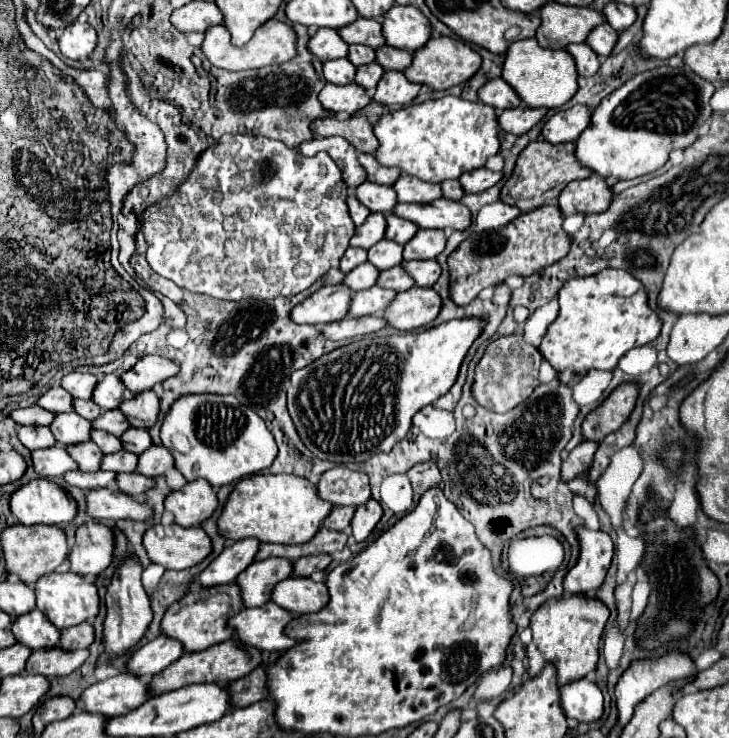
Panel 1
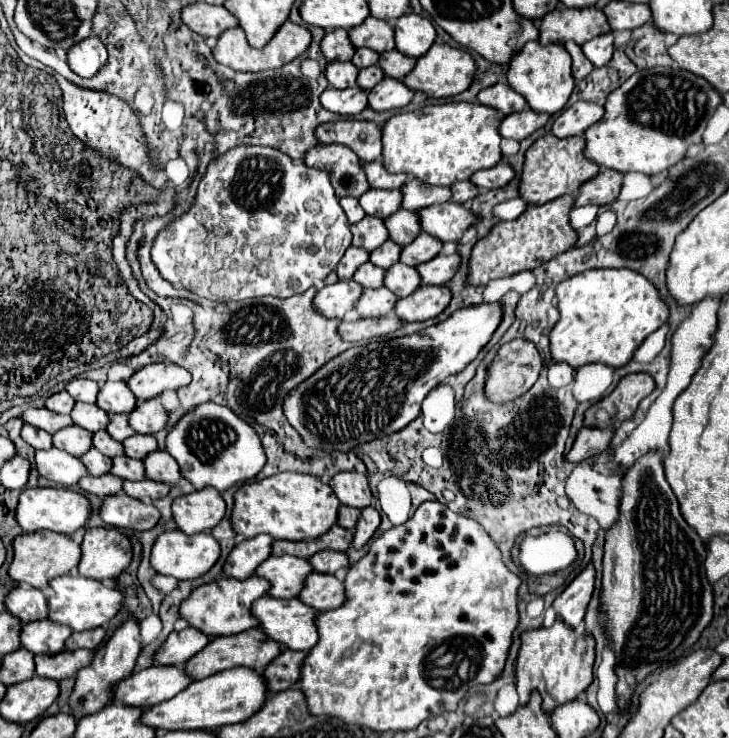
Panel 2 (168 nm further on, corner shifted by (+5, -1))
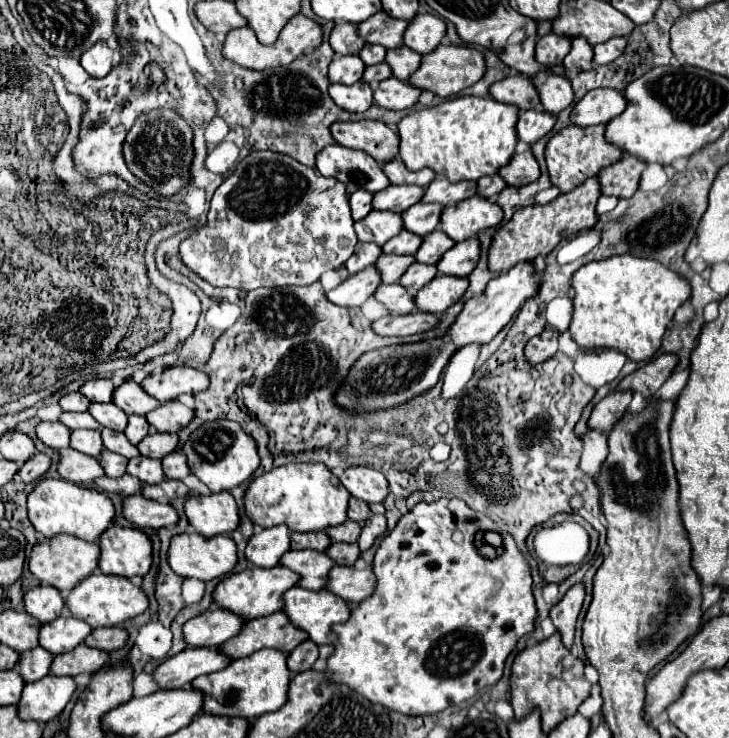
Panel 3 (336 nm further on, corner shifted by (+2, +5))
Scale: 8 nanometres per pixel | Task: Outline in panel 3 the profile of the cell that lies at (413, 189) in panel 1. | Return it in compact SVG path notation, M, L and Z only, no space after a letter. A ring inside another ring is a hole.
M438 177L426 187L422 203L440 203L440 205L456 205L468 197L476 195L476 181L450 183L448 179Z

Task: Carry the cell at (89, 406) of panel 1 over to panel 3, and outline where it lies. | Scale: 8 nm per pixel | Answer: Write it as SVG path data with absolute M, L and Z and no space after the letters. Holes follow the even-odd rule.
M92 403L88 411L102 427L110 427L114 431L124 431L128 425L126 413L114 403Z

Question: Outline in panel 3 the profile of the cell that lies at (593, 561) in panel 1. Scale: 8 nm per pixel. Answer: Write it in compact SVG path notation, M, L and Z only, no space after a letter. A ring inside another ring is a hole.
M578 583L564 595L564 599L560 603L556 603L550 609L550 619L560 633L564 647L568 647L568 649L572 649L574 627L576 627L578 613L582 609L582 601L584 601L584 585Z

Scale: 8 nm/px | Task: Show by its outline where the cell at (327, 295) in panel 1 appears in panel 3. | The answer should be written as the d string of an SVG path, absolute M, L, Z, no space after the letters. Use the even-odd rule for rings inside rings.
M372 265L356 275L350 275L336 289L328 291L328 301L340 307L360 307L368 297L372 297L382 283L378 269Z

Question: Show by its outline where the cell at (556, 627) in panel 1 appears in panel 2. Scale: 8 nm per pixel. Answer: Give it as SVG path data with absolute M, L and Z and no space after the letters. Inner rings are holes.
M555 619L551 627L527 629L521 633L521 649L517 657L517 691L519 703L525 705L533 689L537 689L543 697L543 709L547 713L553 707L575 699L583 693L593 681L593 661L595 661L595 639L587 633L581 637L573 627L569 627L563 619Z

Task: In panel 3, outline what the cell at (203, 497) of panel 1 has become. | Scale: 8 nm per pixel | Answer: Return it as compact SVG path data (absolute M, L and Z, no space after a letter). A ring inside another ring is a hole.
M228 491L212 493L208 497L190 495L184 509L190 525L204 537L232 533L240 525L236 501Z

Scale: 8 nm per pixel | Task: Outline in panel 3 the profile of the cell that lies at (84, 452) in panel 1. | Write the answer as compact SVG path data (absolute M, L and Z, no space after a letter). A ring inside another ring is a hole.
M104 449L104 453L100 455L100 465L104 467L108 477L122 477L126 473L126 457L120 457L118 453L112 453L108 449Z

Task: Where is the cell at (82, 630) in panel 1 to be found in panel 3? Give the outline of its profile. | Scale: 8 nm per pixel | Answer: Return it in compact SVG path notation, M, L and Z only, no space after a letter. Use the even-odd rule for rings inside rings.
M100 627L94 629L88 641L84 641L88 647L96 647L102 651L118 651L126 645L128 631L122 627Z

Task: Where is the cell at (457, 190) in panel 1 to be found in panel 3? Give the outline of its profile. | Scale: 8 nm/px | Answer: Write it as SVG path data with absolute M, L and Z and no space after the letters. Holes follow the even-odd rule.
M482 177L480 181L478 181L478 195L482 195L482 197L486 197L486 199L492 199L492 197L496 197L502 189L506 187L506 181L502 179L502 177Z

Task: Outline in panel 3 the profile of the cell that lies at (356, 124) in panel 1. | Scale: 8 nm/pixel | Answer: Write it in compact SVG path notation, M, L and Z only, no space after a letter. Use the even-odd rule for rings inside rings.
M382 121L334 123L332 135L340 145L364 151L380 163L392 161L398 155L398 133Z

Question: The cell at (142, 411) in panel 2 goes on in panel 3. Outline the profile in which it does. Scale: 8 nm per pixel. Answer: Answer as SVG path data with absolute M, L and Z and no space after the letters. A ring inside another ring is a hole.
M168 401L160 409L148 413L146 419L158 433L178 433L194 419L194 409L188 409L180 401Z

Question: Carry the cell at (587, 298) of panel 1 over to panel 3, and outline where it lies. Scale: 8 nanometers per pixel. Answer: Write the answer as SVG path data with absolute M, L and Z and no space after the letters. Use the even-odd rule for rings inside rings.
M614 255L602 261L586 263L580 267L572 277L572 287L576 291L574 295L574 317L570 323L572 339L584 347L584 349L596 349L596 347L612 347L620 349L628 359L632 361L648 361L652 355L660 349L662 337L672 323L674 311L688 301L690 297L690 281L682 275L670 271L656 259L646 257L634 257L634 255Z

